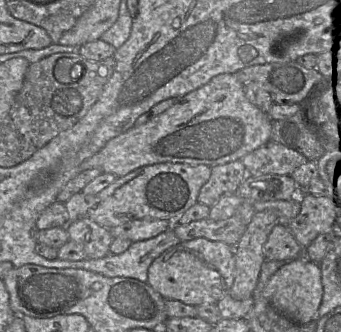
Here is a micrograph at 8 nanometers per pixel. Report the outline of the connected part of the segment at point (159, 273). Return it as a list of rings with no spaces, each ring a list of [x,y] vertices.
[[[196,238],[179,242],[159,255],[148,269],[147,283],[167,300],[200,306],[217,304],[229,294],[234,281],[234,248],[221,241]]]

